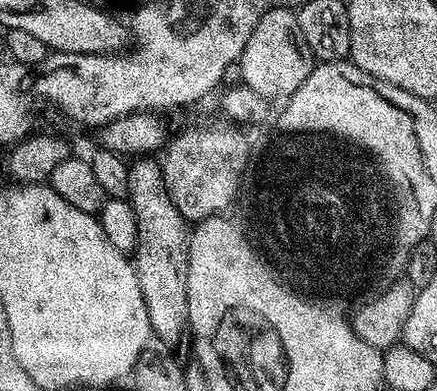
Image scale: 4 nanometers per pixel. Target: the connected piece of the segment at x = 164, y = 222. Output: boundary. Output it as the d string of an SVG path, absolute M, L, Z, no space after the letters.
M140 156L129 165L128 168L128 203L134 208L134 220L138 220L138 240L136 241L136 248L134 251L134 265L136 268L136 275L138 276L138 284L142 288L142 294L147 302L147 312L151 318L153 335L160 338L180 338L185 337L188 330L188 239L190 237L189 223L178 212L178 208L174 204L174 200L170 200L170 192L164 183L164 171L159 161L155 162L155 157Z

